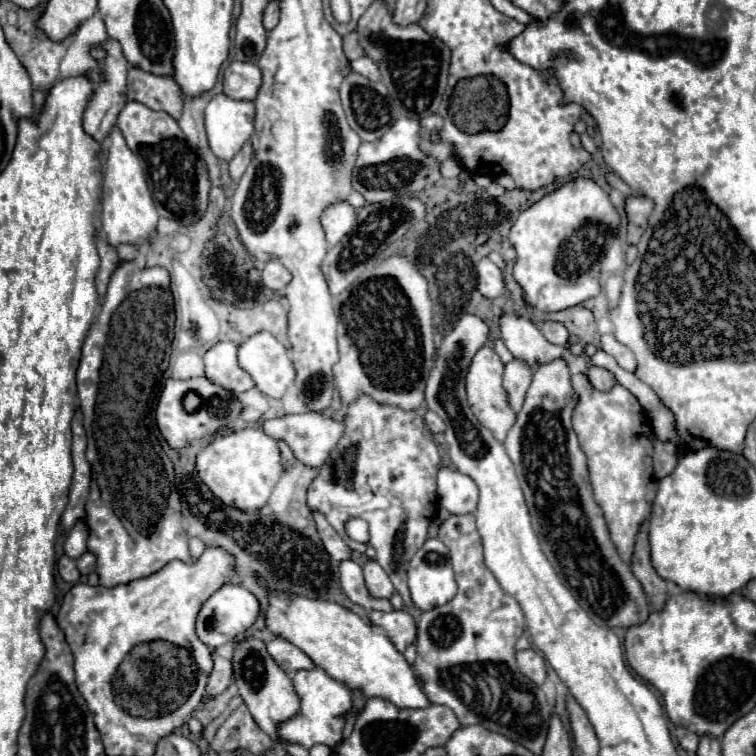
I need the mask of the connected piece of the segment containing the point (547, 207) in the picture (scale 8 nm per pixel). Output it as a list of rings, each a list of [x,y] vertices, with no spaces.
[[[574,178],[554,192],[546,194],[538,202],[534,202],[528,210],[524,210],[510,230],[510,242],[518,252],[518,260],[514,266],[514,278],[522,286],[524,296],[530,306],[542,312],[556,312],[576,306],[588,298],[594,298],[600,292],[600,256],[608,238],[618,234],[620,216],[610,202],[608,194],[592,180],[592,178]]]

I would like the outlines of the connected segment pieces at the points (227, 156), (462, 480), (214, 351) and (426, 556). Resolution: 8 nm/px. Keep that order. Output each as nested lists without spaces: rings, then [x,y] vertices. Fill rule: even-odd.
[[[218,94],[206,106],[206,132],[212,152],[220,160],[232,160],[234,154],[254,132],[254,104],[232,100]]]
[[[454,468],[438,470],[438,504],[450,514],[472,514],[478,504],[478,486]]]
[[[218,342],[204,354],[206,378],[232,394],[242,394],[254,388],[254,380],[236,362],[238,344]]]
[[[426,540],[412,556],[408,568],[408,588],[412,602],[422,612],[442,606],[454,598],[456,580],[450,564],[448,548],[438,540]]]

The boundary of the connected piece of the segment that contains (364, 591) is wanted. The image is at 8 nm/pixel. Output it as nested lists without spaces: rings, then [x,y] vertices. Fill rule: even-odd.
[[[346,560],[340,564],[340,584],[342,584],[342,590],[346,592],[346,596],[366,608],[368,612],[370,610],[392,610],[390,602],[384,600],[384,598],[374,598],[368,588],[366,588],[366,582],[364,582],[364,574],[362,574],[362,566],[356,564],[354,560]]]

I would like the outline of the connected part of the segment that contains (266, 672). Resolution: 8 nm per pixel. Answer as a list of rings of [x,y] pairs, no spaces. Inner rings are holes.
[[[238,638],[238,646],[234,650],[232,664],[234,664],[234,678],[236,678],[240,698],[248,706],[254,722],[274,742],[280,740],[278,738],[278,726],[284,724],[286,720],[294,718],[300,712],[300,700],[298,700],[298,694],[294,692],[292,680],[288,678],[286,672],[282,672],[278,668],[278,664],[274,664],[270,654],[266,652],[266,644],[262,640],[256,640],[256,638],[246,638],[246,640]]]

